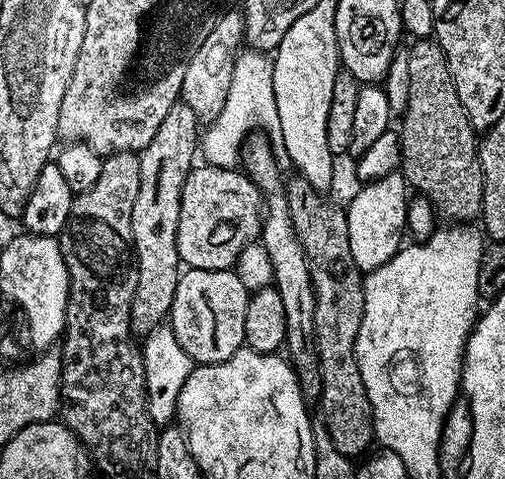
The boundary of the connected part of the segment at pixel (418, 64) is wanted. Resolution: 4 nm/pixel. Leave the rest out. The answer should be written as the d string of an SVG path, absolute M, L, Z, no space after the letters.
M435 38L417 39L407 48L410 61L410 97L398 123L399 170L417 196L432 202L437 216L448 221L472 221L480 215L484 178L480 168L478 135L472 130L458 101L458 89L450 77L446 53Z

